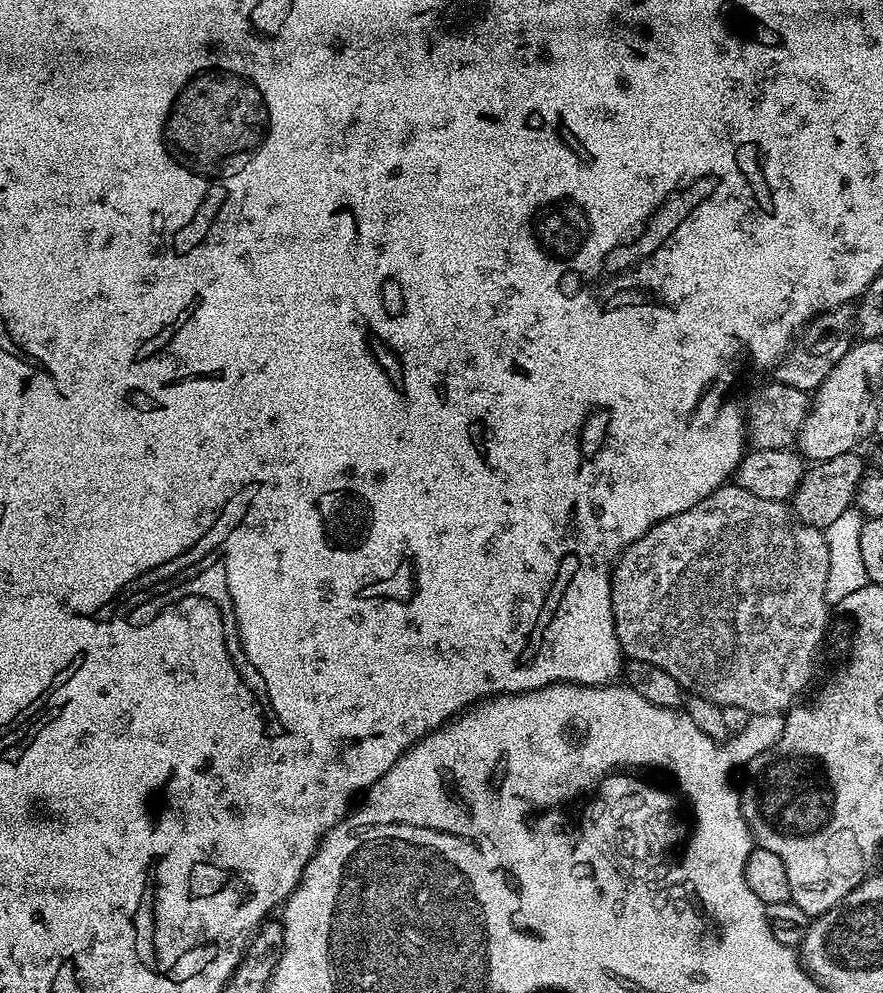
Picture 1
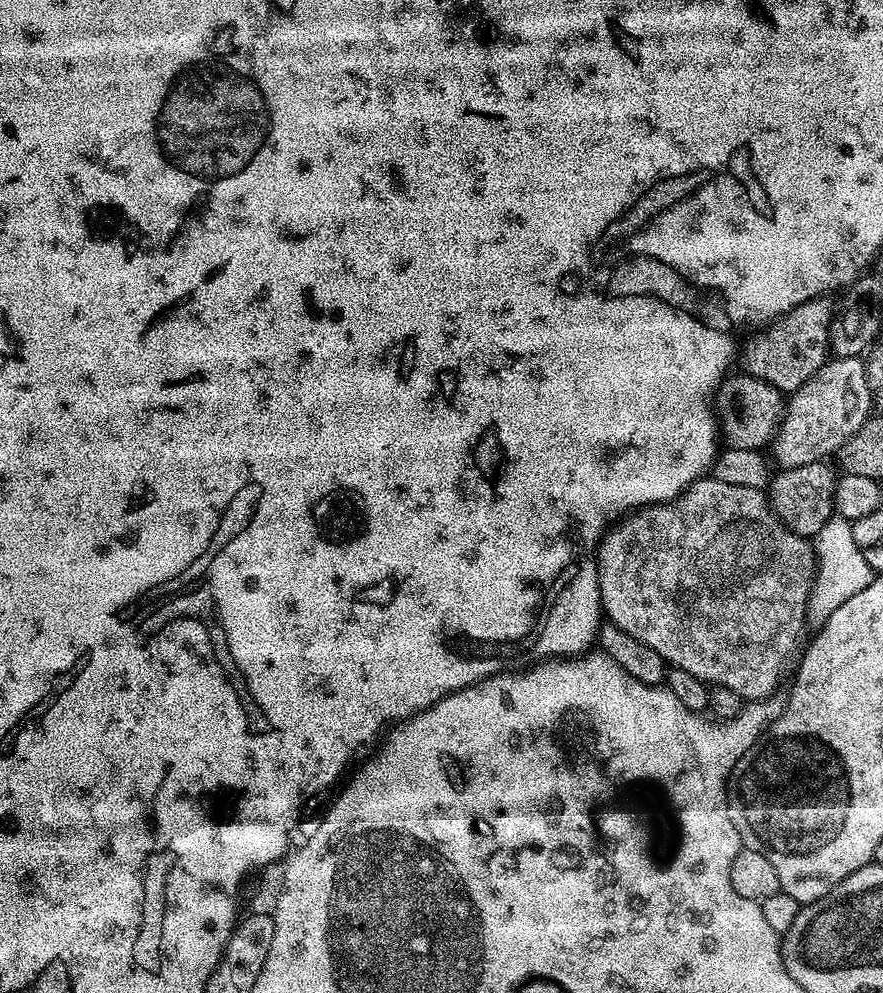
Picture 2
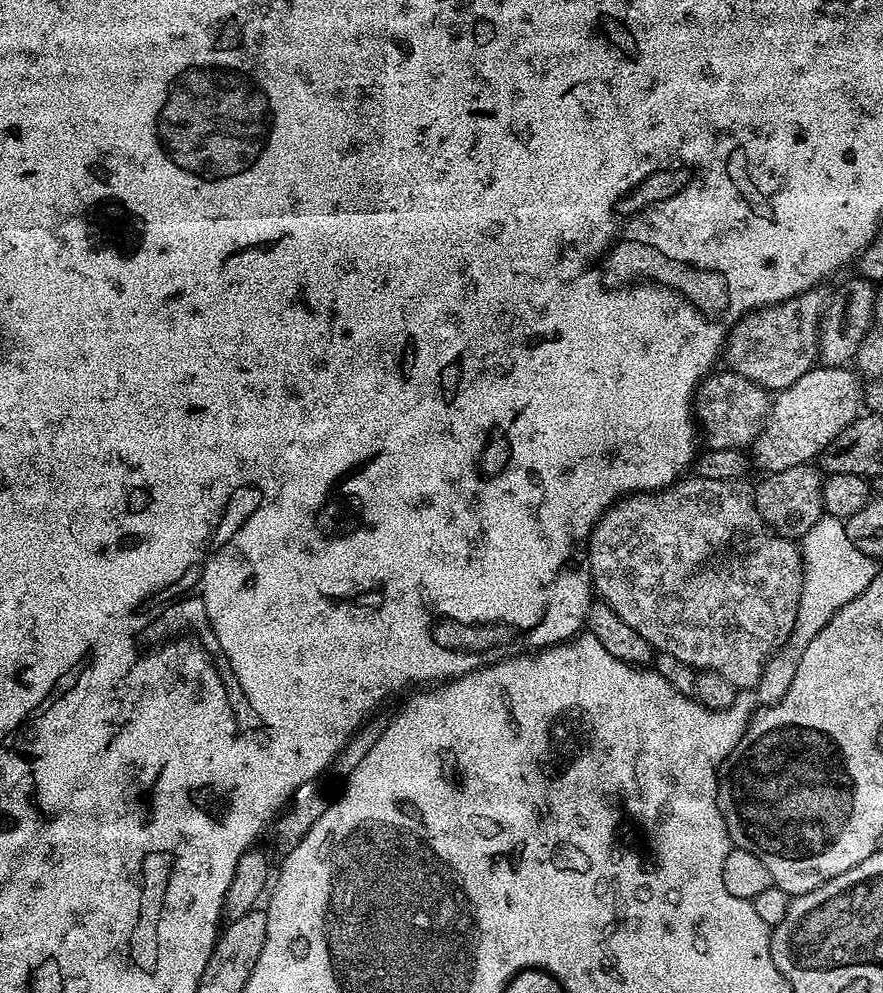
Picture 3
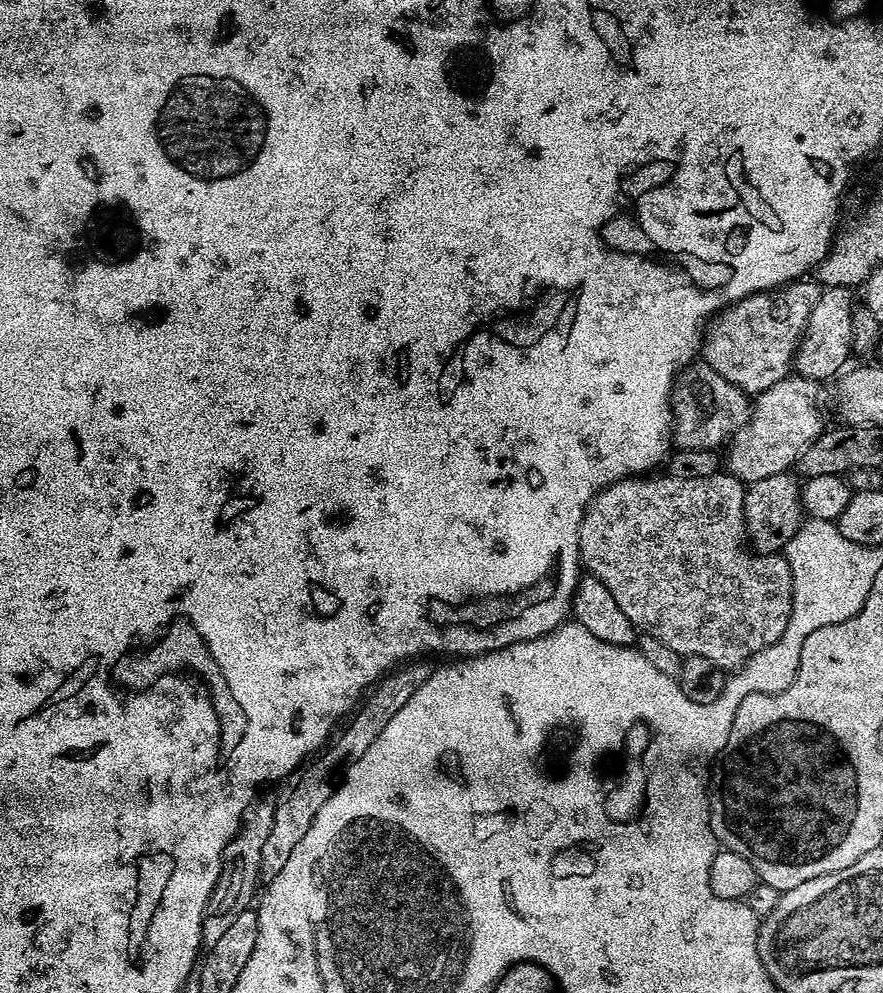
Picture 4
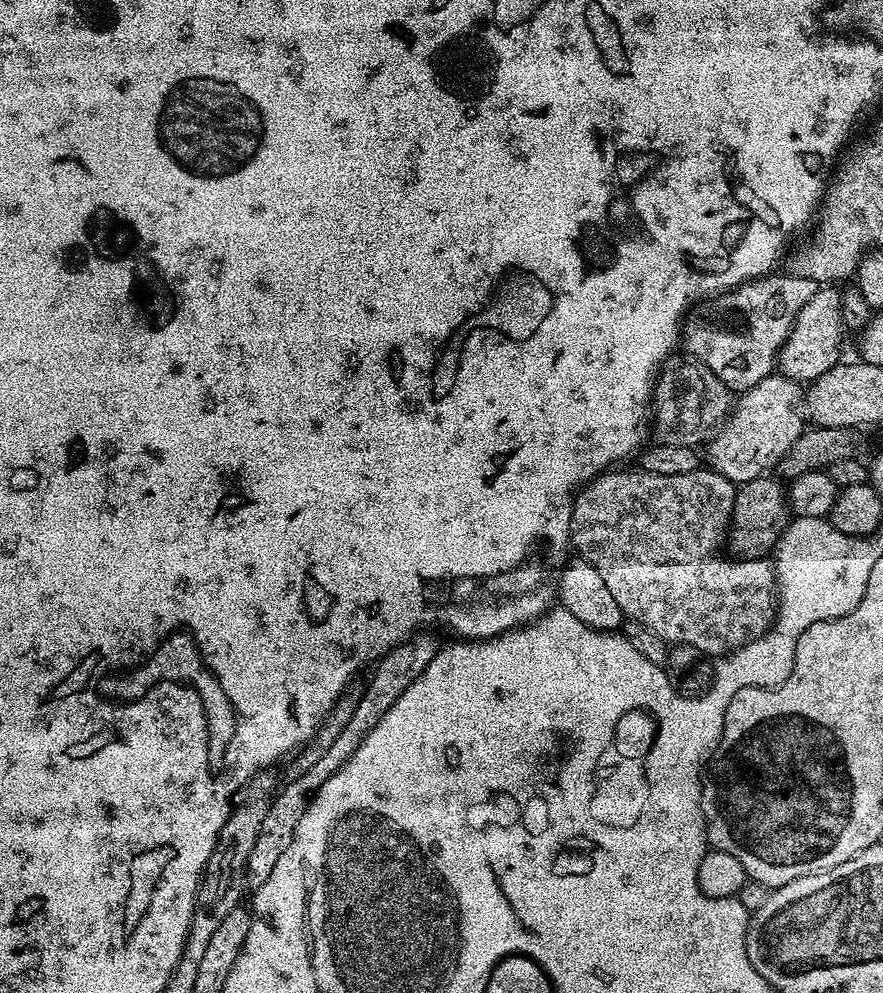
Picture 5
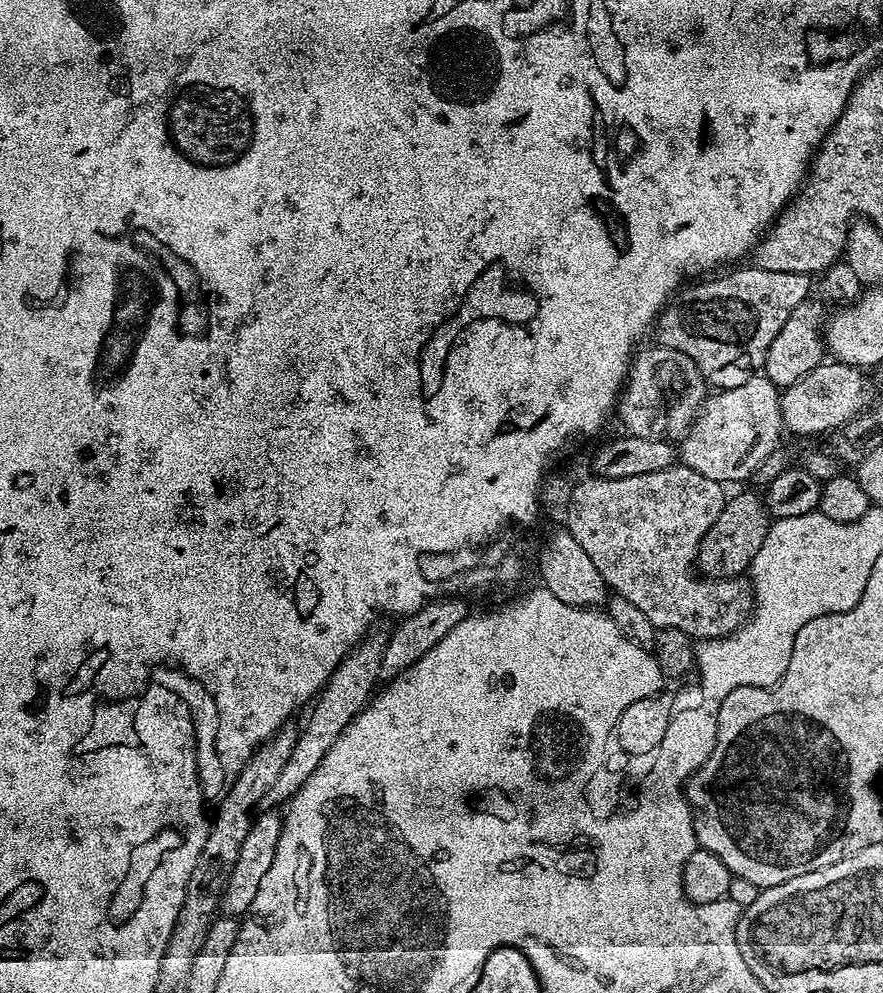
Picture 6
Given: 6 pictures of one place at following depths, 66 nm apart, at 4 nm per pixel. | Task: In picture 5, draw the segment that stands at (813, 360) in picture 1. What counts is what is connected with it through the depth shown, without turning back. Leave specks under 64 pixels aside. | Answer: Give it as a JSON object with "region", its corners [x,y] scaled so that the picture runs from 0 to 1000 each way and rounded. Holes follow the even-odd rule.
{"region":[[[871,276],[861,278],[857,282],[846,282],[844,286],[838,286],[834,290],[827,291],[824,294],[818,294],[814,298],[804,298],[801,302],[794,302],[785,305],[779,311],[772,323],[772,346],[776,346],[778,358],[788,360],[789,363],[796,365],[804,373],[809,373],[809,377],[822,388],[830,396],[837,397],[844,395],[849,389],[854,389],[858,385],[863,385],[863,381],[875,378],[877,372],[881,367],[883,349],[890,344],[890,340],[895,336],[895,332],[899,328],[899,320],[904,316],[904,312],[908,312],[908,308],[913,308],[913,304],[917,304],[917,300],[922,300],[924,287],[917,280],[904,280],[903,278],[894,278],[891,276]]]}

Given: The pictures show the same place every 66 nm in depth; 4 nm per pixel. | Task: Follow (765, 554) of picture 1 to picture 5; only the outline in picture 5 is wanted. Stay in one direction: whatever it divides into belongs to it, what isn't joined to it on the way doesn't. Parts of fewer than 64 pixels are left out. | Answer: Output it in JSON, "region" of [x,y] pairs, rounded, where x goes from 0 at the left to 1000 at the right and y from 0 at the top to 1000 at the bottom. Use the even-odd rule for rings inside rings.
{"region":[[[797,469],[781,477],[698,474],[702,473],[685,474],[651,496],[646,548],[682,578],[708,621],[729,629],[758,650],[786,651],[803,663],[814,663],[866,640],[879,623],[881,607],[875,569],[869,563],[837,562],[815,568],[815,552],[818,556],[829,526],[835,488]]]}

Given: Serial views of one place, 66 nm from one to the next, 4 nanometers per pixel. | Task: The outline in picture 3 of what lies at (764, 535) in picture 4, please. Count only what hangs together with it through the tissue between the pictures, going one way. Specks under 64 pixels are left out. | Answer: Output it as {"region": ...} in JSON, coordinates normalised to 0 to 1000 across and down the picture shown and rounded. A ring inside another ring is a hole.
{"region":[[[918,466],[895,469],[895,473],[869,476],[857,491],[854,491],[856,513],[873,535],[894,544],[905,545],[915,537],[917,530],[926,526],[933,515],[933,488],[928,470]]]}

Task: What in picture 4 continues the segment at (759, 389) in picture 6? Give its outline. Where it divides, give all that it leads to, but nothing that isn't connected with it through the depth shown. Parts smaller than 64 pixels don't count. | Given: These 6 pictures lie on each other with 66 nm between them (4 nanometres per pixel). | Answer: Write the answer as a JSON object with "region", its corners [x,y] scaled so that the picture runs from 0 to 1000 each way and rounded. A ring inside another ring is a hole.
{"region":[[[894,377],[890,381],[886,381],[886,385],[877,385],[872,393],[860,396],[851,404],[852,415],[846,425],[830,437],[828,443],[823,444],[823,474],[836,480],[844,488],[858,485],[858,481],[872,481],[872,477],[894,474],[900,468],[901,462],[915,452],[917,445],[922,445],[928,441],[929,436],[934,434],[935,426],[933,427],[933,419],[929,416],[929,391],[930,388],[923,383]]]}

